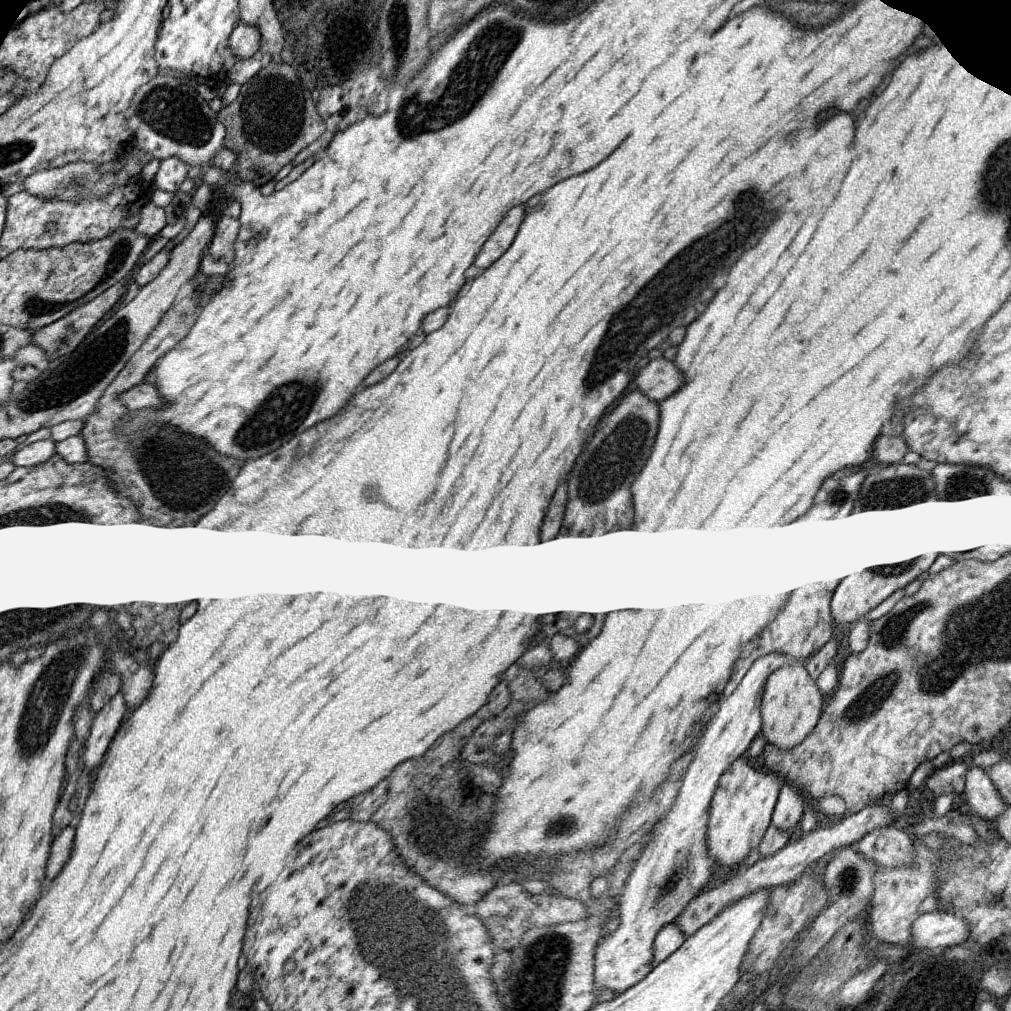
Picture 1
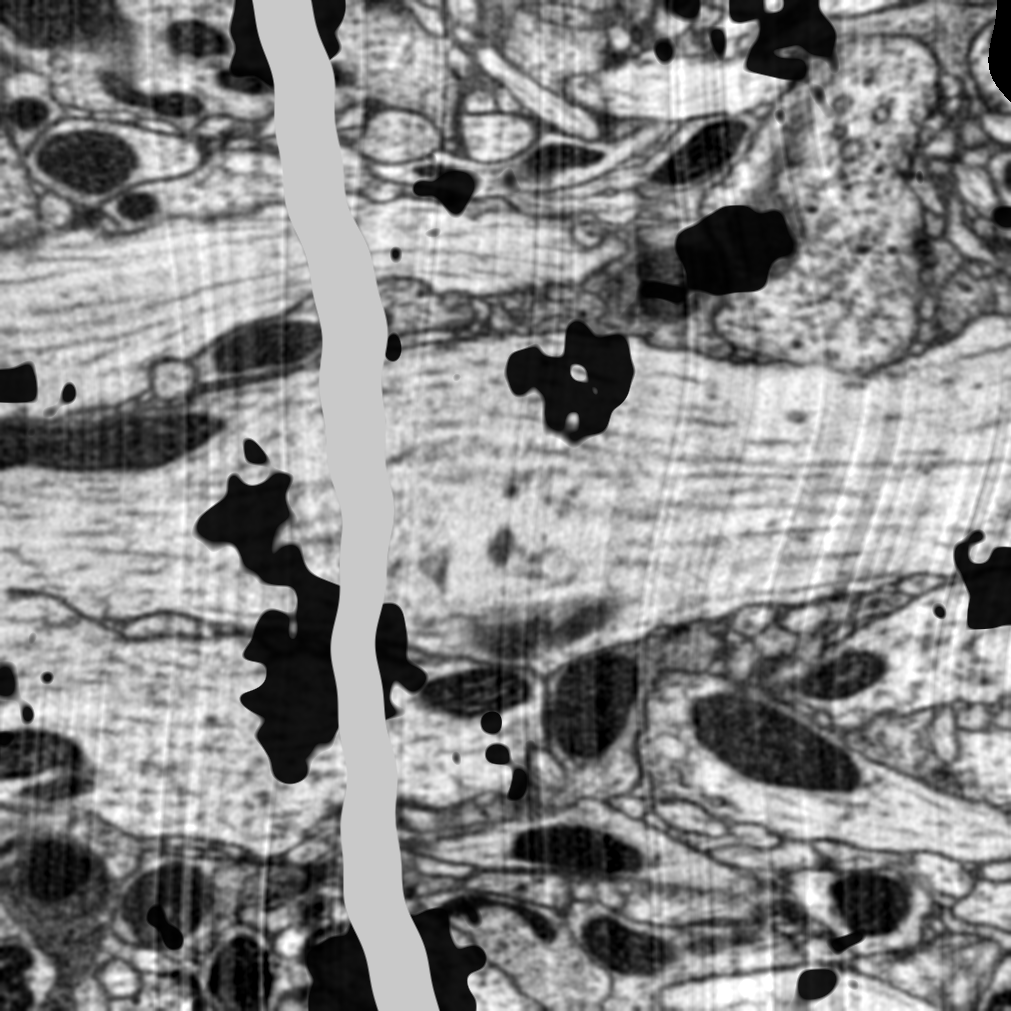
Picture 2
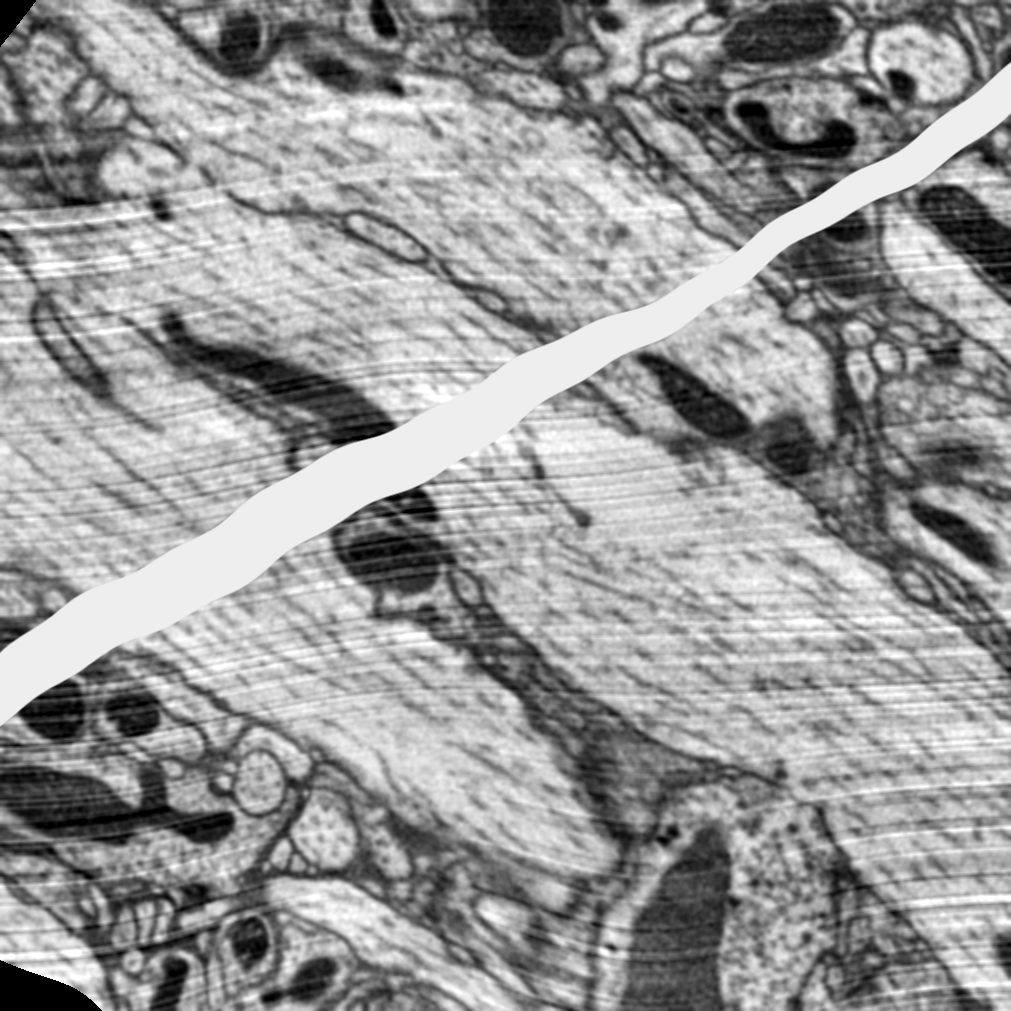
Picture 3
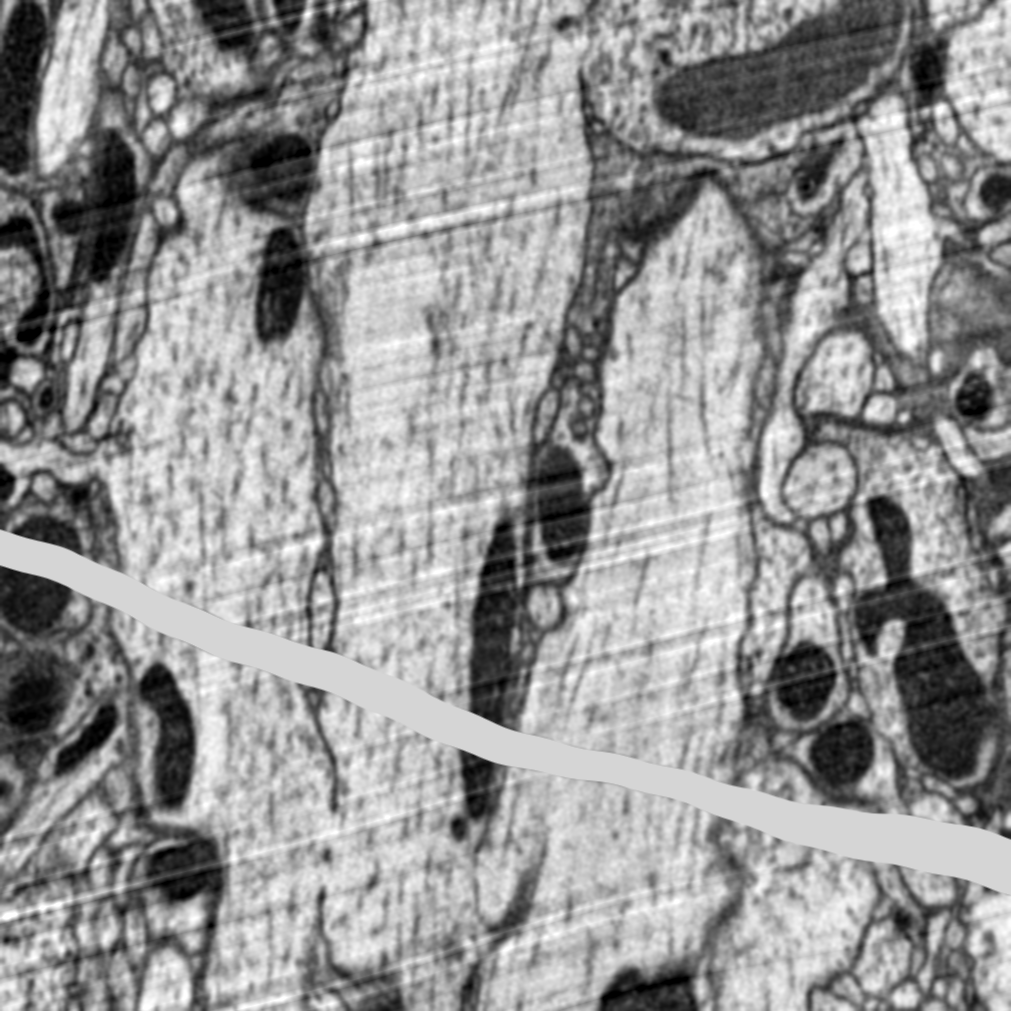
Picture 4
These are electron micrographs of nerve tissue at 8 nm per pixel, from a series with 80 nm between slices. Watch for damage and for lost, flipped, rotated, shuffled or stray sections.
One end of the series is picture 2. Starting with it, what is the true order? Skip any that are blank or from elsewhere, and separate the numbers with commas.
2, 1, 4, 3

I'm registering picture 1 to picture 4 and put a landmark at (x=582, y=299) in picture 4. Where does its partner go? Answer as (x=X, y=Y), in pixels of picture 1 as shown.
(x=498, y=696)

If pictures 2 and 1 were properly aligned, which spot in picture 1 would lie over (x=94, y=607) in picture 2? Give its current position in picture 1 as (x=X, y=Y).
(x=552, y=197)

